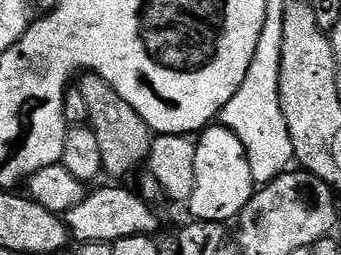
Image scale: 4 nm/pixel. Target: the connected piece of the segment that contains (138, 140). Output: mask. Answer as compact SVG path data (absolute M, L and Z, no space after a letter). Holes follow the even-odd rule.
M86 73L77 82L80 95L84 95L84 104L88 107L90 120L88 128L96 135L100 142L100 159L102 160L102 172L108 178L126 177L133 169L143 168L144 162L150 155L150 143L152 130L148 123L126 100L100 75ZM82 81L82 82L81 82Z

